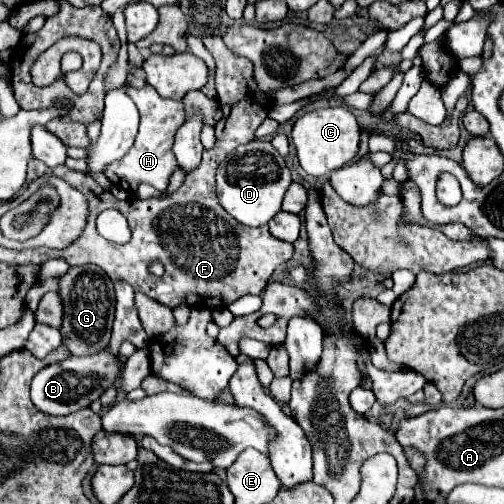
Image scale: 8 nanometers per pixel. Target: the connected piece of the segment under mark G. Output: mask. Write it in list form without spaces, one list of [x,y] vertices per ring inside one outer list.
[[[84,264],[84,266],[72,266],[60,280],[58,280],[58,296],[64,306],[64,318],[62,318],[62,338],[68,350],[74,356],[86,356],[102,350],[110,342],[112,322],[114,322],[114,284],[100,270],[96,264]]]

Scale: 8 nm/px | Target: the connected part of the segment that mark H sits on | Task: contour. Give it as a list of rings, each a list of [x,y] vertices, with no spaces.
[[[144,86],[142,90],[130,88],[128,94],[134,100],[134,104],[136,104],[136,108],[140,112],[140,130],[138,130],[136,142],[128,150],[128,154],[124,158],[116,160],[116,162],[110,162],[106,166],[106,170],[104,170],[104,174],[114,186],[120,186],[120,188],[124,188],[128,192],[136,192],[136,188],[140,184],[150,184],[158,192],[166,192],[172,170],[176,170],[176,166],[178,166],[176,158],[172,154],[172,142],[174,142],[176,130],[186,120],[182,102],[160,98],[160,94],[156,94],[156,90],[152,90],[152,86]]]

